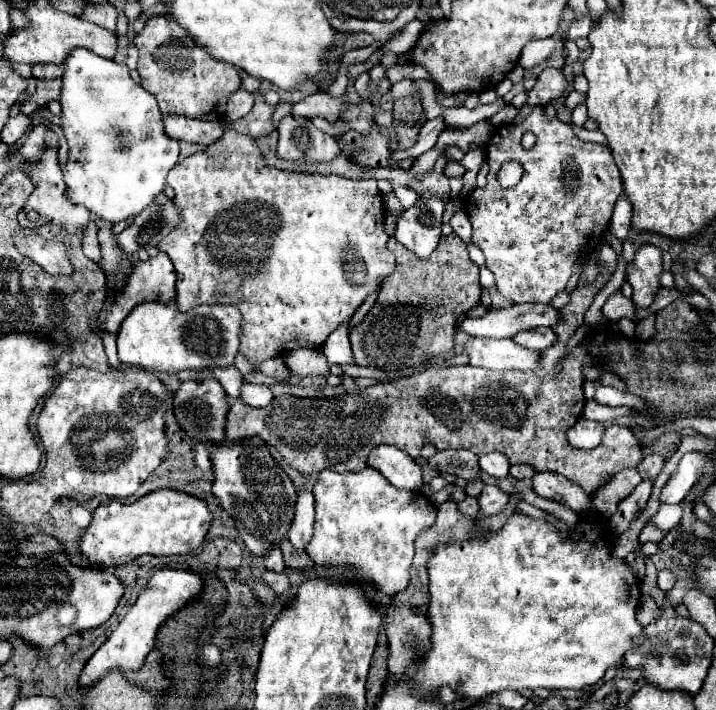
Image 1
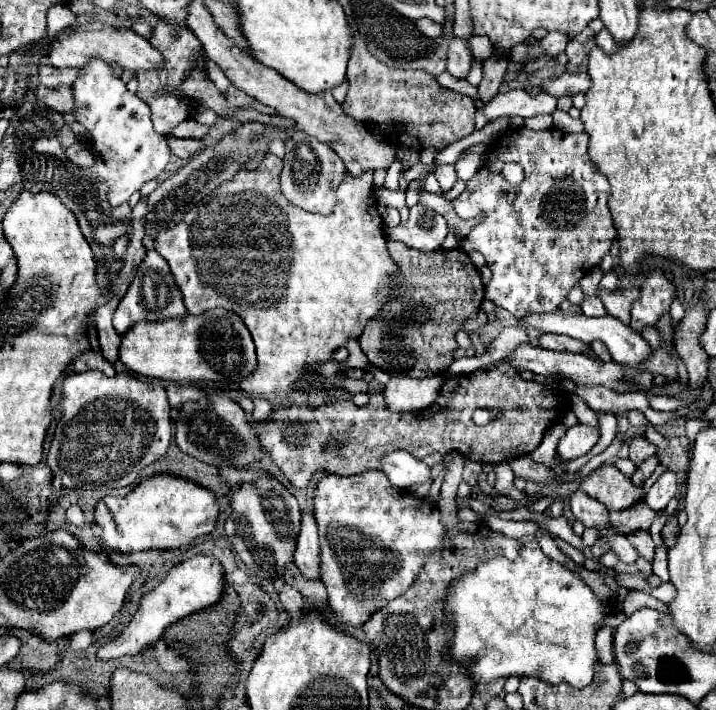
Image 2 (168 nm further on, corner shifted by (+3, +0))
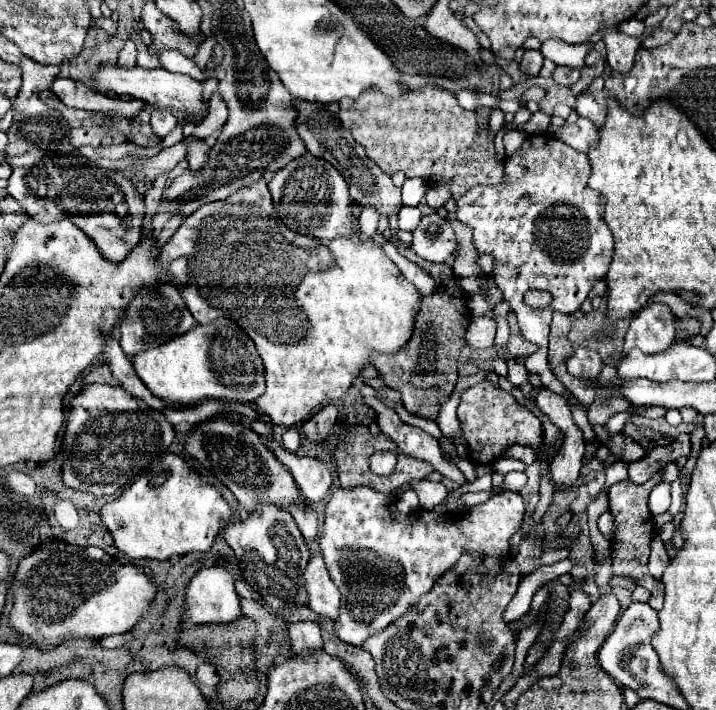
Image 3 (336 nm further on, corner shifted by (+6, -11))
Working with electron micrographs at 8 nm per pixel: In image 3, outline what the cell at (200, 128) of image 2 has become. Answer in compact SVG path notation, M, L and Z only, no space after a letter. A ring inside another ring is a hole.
M194 140L188 144L188 170L192 172L198 172L206 166L206 160L208 160L208 152L210 148L206 146L206 142L202 140Z

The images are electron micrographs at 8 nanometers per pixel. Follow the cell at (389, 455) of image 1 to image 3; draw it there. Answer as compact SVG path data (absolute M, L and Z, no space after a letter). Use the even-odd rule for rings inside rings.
M414 480L412 488L416 490L418 498L420 498L420 506L424 508L432 508L436 504L442 504L448 496L448 490L442 482L430 482L430 480Z

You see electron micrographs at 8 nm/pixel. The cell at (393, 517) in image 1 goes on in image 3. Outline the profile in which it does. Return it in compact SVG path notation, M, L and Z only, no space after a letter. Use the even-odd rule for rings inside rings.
M356 486L356 488L336 488L332 490L330 494L330 500L326 504L326 522L324 522L324 534L320 536L320 550L322 550L322 556L326 560L326 568L330 572L330 578L334 580L334 584L340 588L340 592L344 594L344 606L342 606L342 612L338 616L338 620L334 622L334 628L336 628L336 636L346 642L346 644L352 644L352 646L362 646L366 638L370 638L372 634L376 632L382 632L386 626L390 626L394 620L398 620L400 616L404 616L410 608L414 608L420 600L420 596L428 594L432 590L432 586L436 584L436 580L440 576L444 576L446 572L450 572L454 568L454 564L458 564L460 556L464 552L468 554L476 554L476 556L506 556L510 552L510 538L516 530L520 530L522 526L522 516L524 516L524 500L518 492L500 492L492 498L488 498L486 502L482 504L476 504L476 506L470 506L466 512L460 512L456 514L456 522L450 522L446 516L438 516L434 512L428 512L428 510L416 510L416 512L410 512L410 514L400 514L396 510L396 498L390 496L390 494L382 494L382 492L376 492L372 488L366 488L366 486Z

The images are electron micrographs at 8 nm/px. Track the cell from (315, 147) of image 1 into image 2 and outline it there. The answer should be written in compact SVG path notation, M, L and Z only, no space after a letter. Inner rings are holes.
M291 131L283 161L285 167L281 173L281 191L289 203L311 213L331 213L335 205L335 189L341 183L341 177L347 173L339 155L327 143L309 137L305 131Z

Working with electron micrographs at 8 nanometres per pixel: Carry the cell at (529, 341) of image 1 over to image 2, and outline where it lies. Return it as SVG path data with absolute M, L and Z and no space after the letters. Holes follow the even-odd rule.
M541 335L537 339L539 347L553 349L553 351L571 351L571 353L583 353L589 349L589 345L581 345L581 341L567 337L567 335Z

